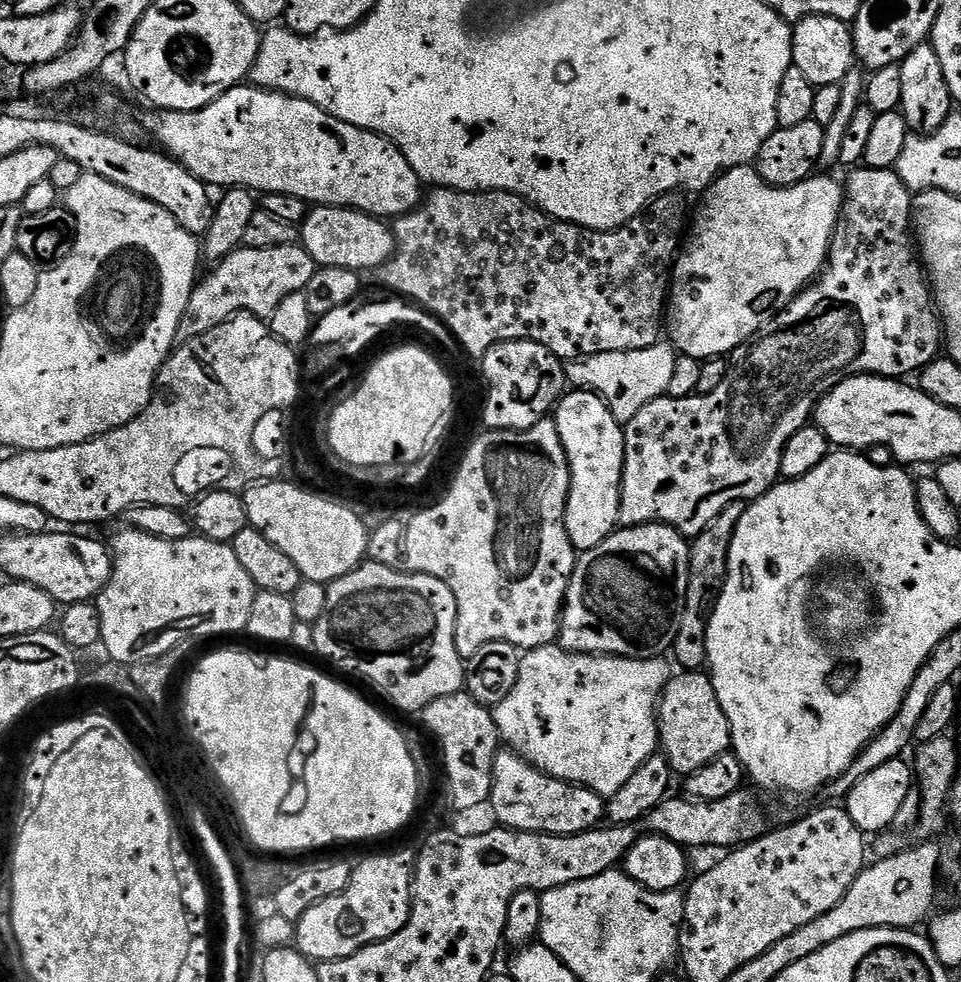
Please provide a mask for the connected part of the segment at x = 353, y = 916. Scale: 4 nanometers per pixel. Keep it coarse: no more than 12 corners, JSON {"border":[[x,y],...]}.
{"border":[[416,852],[357,863],[295,921],[295,947],[341,960],[406,926]]}

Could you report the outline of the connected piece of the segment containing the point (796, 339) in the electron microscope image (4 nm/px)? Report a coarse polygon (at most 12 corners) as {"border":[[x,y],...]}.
{"border":[[856,166],[818,279],[709,396],[624,429],[620,524],[694,538],[767,494],[849,376],[942,321],[913,193]]}

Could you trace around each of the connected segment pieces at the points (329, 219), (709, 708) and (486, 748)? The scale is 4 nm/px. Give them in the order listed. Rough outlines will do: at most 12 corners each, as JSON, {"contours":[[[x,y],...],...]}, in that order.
{"contours":[[[316,206],[299,243],[321,268],[361,274],[396,250],[383,219]],[[673,675],[659,747],[677,777],[732,746],[711,675]],[[466,690],[430,702],[460,810],[488,802],[502,744]]]}

